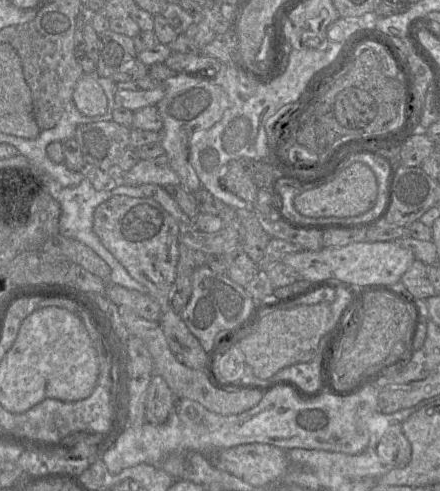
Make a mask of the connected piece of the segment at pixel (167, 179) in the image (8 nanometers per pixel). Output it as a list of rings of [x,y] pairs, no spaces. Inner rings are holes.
[[[163,154],[153,159],[140,159],[129,171],[123,173],[122,181],[119,184],[179,185],[180,179],[171,168],[167,155]]]

